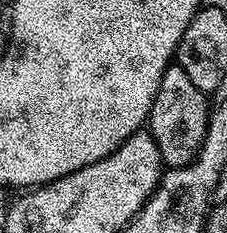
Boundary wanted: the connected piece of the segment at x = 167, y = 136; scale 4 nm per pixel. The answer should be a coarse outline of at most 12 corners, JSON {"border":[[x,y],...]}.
{"border":[[182,67],[160,77],[148,130],[167,168],[197,157],[207,92]]}

